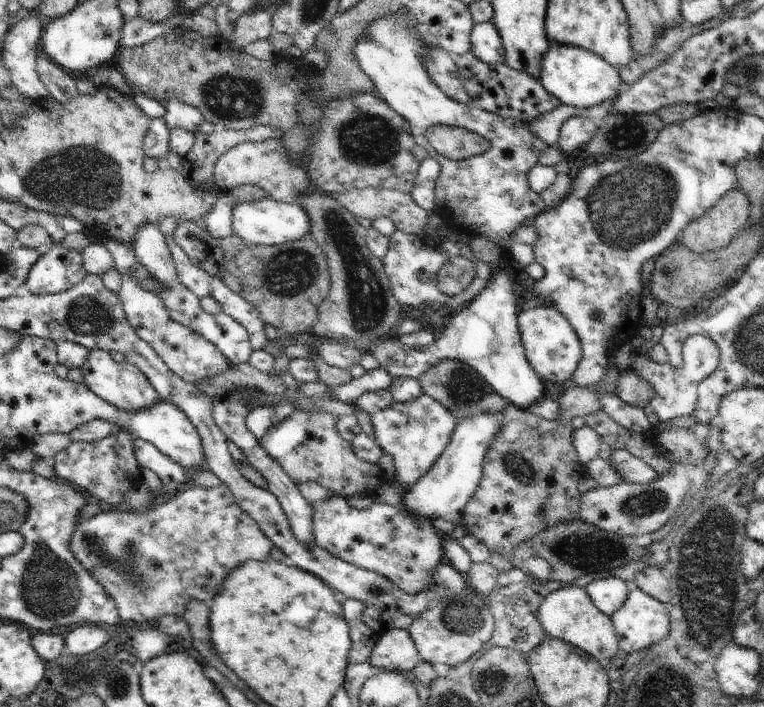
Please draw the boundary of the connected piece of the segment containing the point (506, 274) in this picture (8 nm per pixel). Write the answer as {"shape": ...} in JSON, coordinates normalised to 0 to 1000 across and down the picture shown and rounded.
{"shape":[[[647,375],[641,396],[630,414],[598,444],[586,451],[581,470],[565,487],[550,492],[527,488],[521,477],[495,479],[484,495],[514,533],[548,536],[563,521],[580,509],[599,511],[616,518],[665,569],[679,579],[690,579],[712,564],[712,543],[687,502],[677,447],[681,419],[675,379],[654,382]]]}

